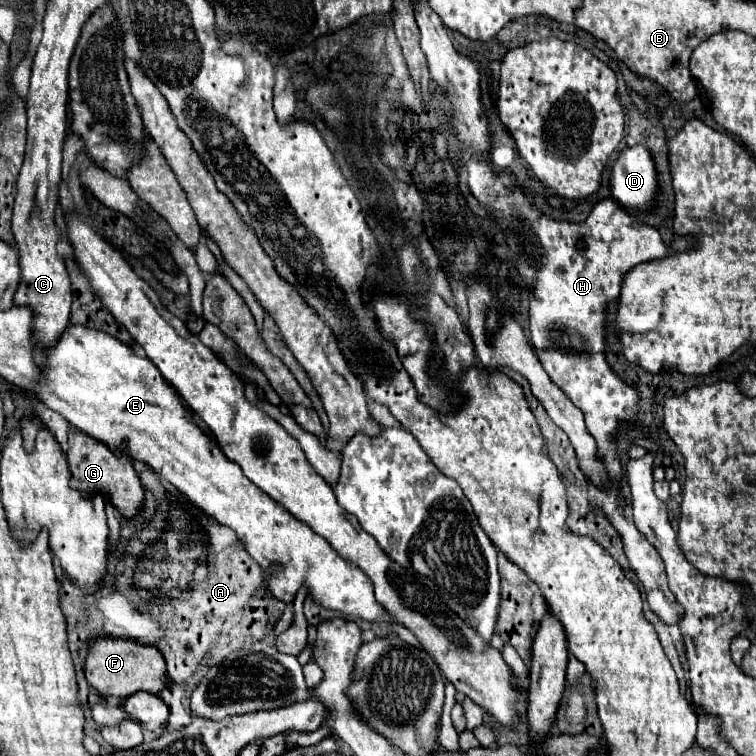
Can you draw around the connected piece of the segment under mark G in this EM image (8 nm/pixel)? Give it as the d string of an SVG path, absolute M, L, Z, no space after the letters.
M76 428L68 434L66 458L72 472L72 484L80 490L80 494L84 494L84 498L92 494L102 494L120 512L120 516L128 520L132 520L142 510L144 486L140 482L140 476L134 472L130 458L116 456L106 444L90 438L88 434Z

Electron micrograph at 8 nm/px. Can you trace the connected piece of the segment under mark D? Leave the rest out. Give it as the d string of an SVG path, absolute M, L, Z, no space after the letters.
M646 146L626 148L610 170L610 192L626 208L646 210L656 198L656 168Z

